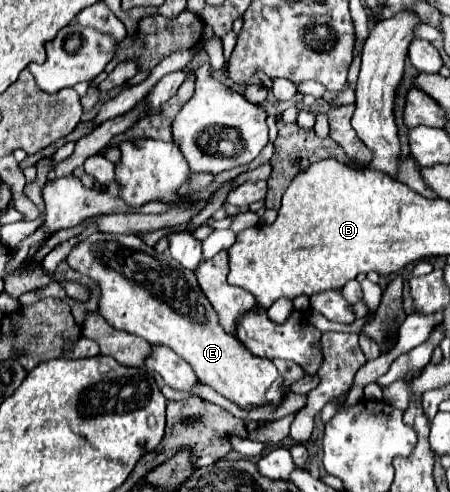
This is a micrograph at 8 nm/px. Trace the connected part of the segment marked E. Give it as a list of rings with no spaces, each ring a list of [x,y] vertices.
[[[95,232],[85,242],[81,242],[77,248],[73,248],[71,254],[67,256],[67,264],[73,270],[77,270],[83,276],[89,276],[91,280],[95,280],[101,286],[99,314],[113,328],[141,336],[151,346],[171,348],[175,354],[179,354],[183,360],[187,360],[193,366],[197,378],[203,384],[211,386],[215,392],[219,392],[221,396],[225,396],[227,400],[231,400],[233,404],[237,404],[243,410],[251,410],[253,406],[267,406],[267,404],[277,408],[283,402],[287,392],[283,388],[283,376],[277,372],[275,364],[271,360],[253,356],[245,348],[245,344],[241,344],[235,336],[227,334],[221,328],[217,314],[213,312],[213,306],[209,304],[209,300],[205,296],[201,296],[201,288],[197,284],[195,272],[183,268],[173,258],[171,258],[171,266],[167,266],[163,262],[165,260],[161,258],[161,254],[155,252],[155,248],[143,244],[141,238],[135,234],[117,236],[117,234]]]

